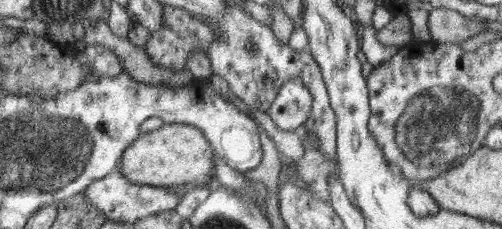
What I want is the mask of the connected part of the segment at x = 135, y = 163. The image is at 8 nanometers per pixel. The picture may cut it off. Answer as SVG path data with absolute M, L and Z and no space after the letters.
M166 123L161 128L151 132L140 133L138 139L132 142L122 154L116 170L123 173L132 183L143 186L173 187L173 186L216 186L214 174L214 148L201 129L193 125Z

